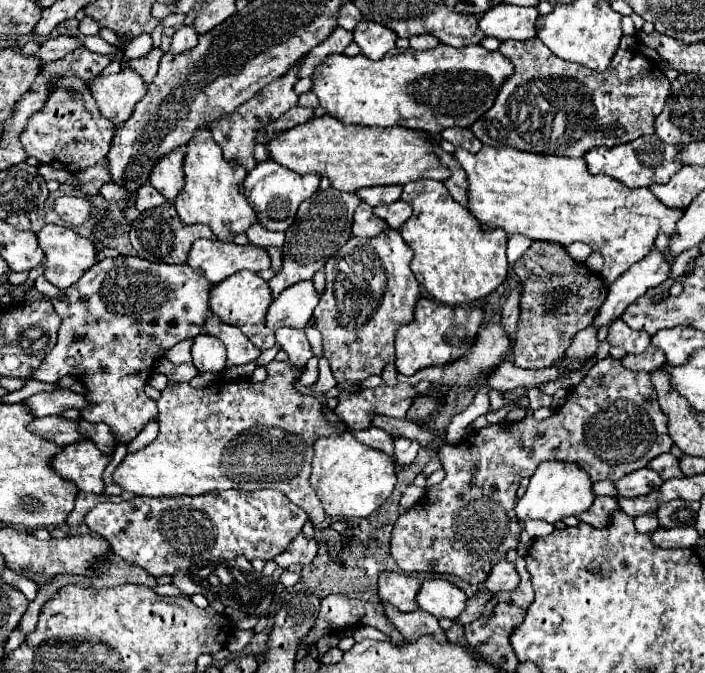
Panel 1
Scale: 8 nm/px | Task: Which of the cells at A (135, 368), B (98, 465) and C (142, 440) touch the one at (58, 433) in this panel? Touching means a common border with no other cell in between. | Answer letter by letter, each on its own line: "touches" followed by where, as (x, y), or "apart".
A: touches (82, 430)
B: touches (74, 443)
C: apart

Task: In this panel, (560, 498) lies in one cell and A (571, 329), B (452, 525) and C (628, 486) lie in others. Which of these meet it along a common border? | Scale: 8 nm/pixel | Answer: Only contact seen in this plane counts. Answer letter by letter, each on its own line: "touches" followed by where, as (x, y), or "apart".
A: apart
B: touches (567, 461)
C: apart

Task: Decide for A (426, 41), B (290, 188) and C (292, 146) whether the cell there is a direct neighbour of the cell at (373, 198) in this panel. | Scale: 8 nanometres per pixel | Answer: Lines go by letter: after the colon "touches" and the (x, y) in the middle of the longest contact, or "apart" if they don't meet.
A: apart
B: apart
C: touches (378, 185)

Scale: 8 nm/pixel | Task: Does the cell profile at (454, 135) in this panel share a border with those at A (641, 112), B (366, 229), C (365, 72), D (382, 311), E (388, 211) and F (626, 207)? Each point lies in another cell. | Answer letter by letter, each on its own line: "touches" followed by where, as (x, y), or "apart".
A: touches (475, 136)
B: apart
C: touches (453, 126)
D: apart
E: apart
F: touches (470, 151)

